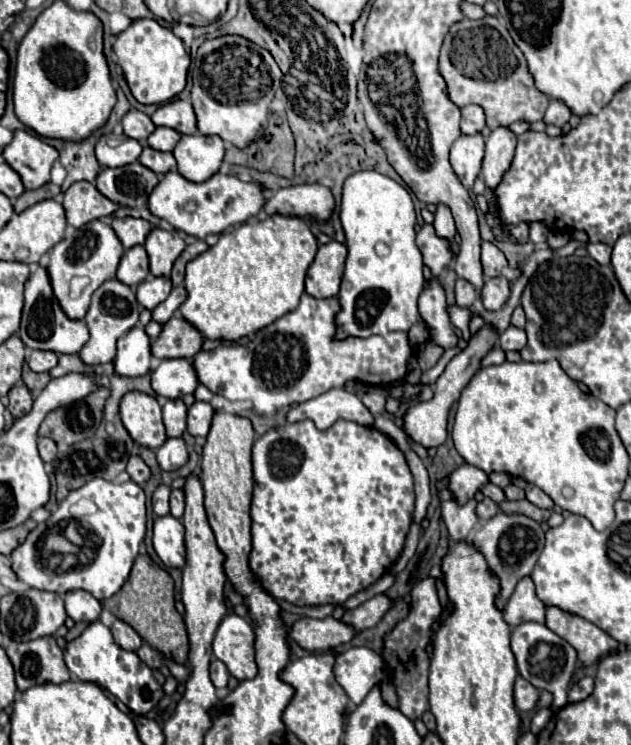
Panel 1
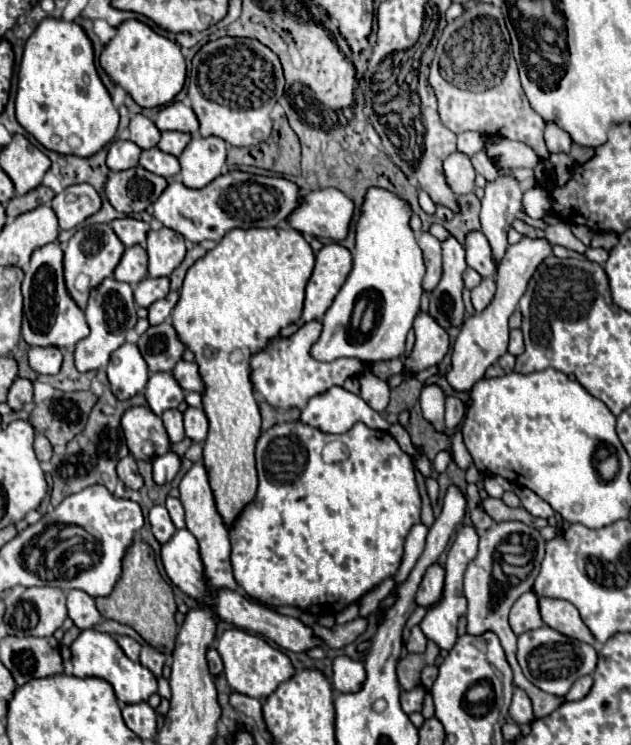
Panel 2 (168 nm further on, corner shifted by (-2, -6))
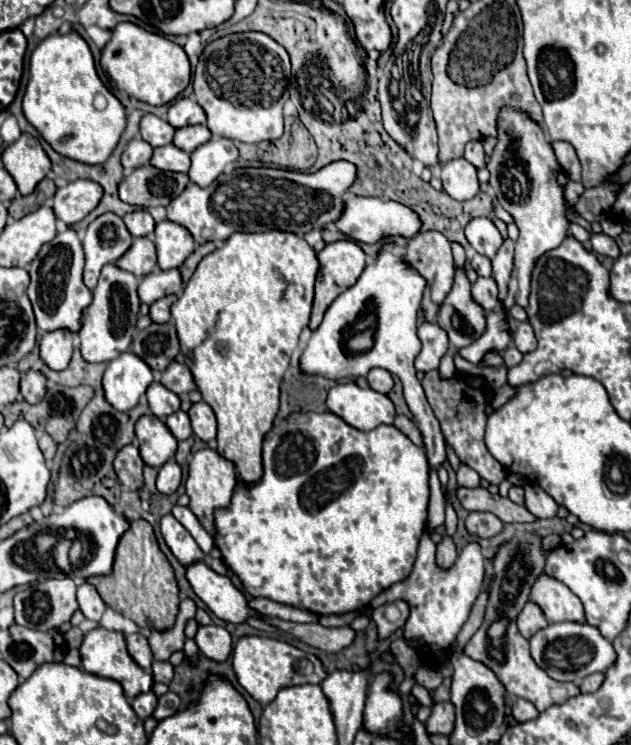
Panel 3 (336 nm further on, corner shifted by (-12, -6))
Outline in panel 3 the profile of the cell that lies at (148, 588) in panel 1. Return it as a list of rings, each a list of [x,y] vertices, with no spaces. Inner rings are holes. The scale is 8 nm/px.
[[[130,519],[128,531],[120,537],[116,547],[116,559],[110,575],[98,575],[88,579],[92,583],[106,605],[132,619],[138,627],[148,629],[170,629],[174,625],[178,613],[178,585],[174,577],[174,569],[168,563],[166,555],[162,555],[152,525],[144,519]]]

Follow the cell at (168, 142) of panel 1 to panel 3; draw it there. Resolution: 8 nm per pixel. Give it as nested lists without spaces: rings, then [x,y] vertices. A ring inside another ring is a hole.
[[[192,125],[192,127],[182,127],[182,129],[176,129],[176,135],[174,135],[174,145],[184,149],[186,153],[192,153],[196,147],[204,145],[206,141],[210,141],[212,133],[208,131],[206,125]]]

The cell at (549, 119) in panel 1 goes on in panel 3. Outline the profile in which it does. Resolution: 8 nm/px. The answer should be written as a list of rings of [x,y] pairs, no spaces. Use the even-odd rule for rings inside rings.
[[[556,141],[552,145],[554,145],[554,153],[558,157],[558,163],[562,165],[562,171],[568,175],[568,179],[580,181],[580,161],[576,157],[574,147],[566,141]]]

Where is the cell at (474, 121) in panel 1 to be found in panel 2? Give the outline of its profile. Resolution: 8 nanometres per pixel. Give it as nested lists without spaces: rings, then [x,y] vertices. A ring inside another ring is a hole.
[[[464,131],[458,135],[458,151],[466,155],[474,155],[484,147],[484,135],[478,131]]]

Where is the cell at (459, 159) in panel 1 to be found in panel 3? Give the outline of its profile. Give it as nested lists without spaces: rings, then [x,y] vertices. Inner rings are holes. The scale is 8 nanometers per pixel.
[[[452,159],[442,165],[440,181],[444,193],[448,193],[456,201],[468,201],[480,191],[476,167],[472,167],[472,163],[468,163],[466,159]]]

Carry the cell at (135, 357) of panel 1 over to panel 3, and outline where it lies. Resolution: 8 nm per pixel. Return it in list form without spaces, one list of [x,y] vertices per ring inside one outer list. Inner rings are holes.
[[[126,351],[110,361],[102,377],[104,397],[118,411],[130,411],[152,381],[152,369],[132,351]]]

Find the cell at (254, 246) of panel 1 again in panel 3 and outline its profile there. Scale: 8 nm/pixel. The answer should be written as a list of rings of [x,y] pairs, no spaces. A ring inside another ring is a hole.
[[[234,233],[220,249],[198,263],[184,293],[172,305],[180,349],[192,359],[194,383],[218,419],[218,453],[236,465],[238,479],[244,483],[254,483],[262,477],[262,439],[272,429],[284,371],[290,365],[302,329],[309,324],[316,273],[318,259],[314,249],[294,233]]]

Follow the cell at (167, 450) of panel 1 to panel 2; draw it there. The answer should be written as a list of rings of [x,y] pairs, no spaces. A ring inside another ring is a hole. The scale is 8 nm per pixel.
[[[168,451],[166,455],[160,455],[158,459],[154,459],[152,465],[154,465],[154,481],[162,485],[172,481],[180,471],[180,457],[174,451]]]

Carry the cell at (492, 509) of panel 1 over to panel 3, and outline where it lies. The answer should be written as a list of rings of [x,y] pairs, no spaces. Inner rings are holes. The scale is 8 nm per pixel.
[[[472,511],[466,517],[466,531],[478,539],[490,539],[502,531],[502,521],[494,513]]]

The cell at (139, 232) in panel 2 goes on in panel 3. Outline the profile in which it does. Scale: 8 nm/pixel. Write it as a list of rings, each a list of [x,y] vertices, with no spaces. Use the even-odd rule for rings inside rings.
[[[132,211],[128,215],[124,215],[124,223],[128,227],[128,231],[134,237],[142,237],[142,235],[152,235],[154,233],[154,219],[148,211]]]

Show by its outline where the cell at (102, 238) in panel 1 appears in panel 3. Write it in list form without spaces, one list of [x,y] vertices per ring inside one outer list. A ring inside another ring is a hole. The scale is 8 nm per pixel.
[[[102,213],[88,225],[82,245],[86,253],[84,283],[94,289],[102,267],[118,261],[130,249],[132,235],[118,215]]]

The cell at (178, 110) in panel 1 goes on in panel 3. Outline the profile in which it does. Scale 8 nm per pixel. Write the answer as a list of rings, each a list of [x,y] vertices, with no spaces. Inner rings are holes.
[[[182,97],[182,99],[176,99],[170,109],[168,109],[168,123],[176,129],[180,127],[186,127],[186,125],[198,125],[198,123],[206,123],[206,115],[204,115],[204,109],[188,99],[188,97]]]

